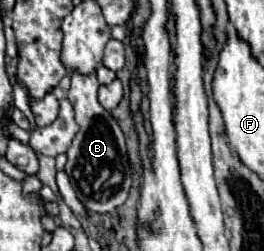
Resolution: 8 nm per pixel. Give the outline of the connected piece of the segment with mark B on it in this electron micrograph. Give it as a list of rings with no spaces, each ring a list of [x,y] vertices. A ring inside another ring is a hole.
[[[77,72],[71,74],[71,88],[67,92],[67,98],[73,104],[79,132],[67,150],[65,172],[69,174],[71,186],[81,204],[91,212],[107,214],[127,200],[131,188],[131,168],[127,160],[123,130],[119,122],[99,104],[97,88],[99,82],[95,74],[91,76],[83,76]]]

